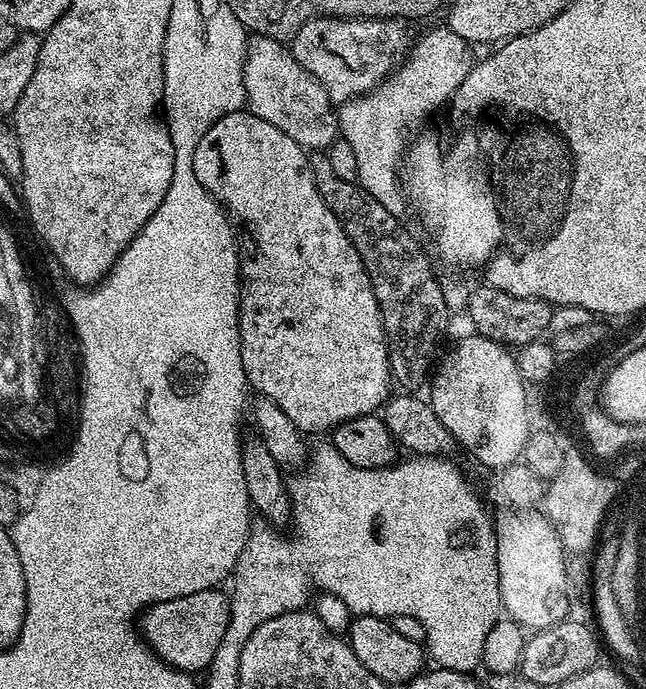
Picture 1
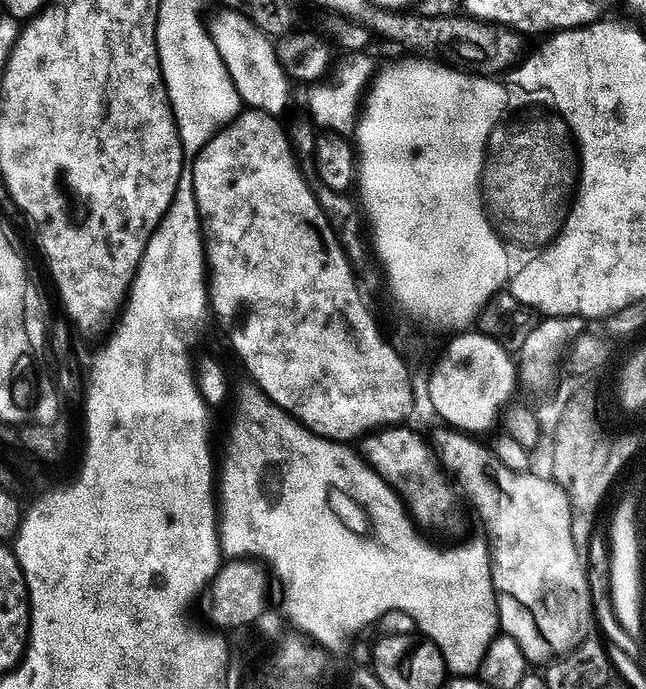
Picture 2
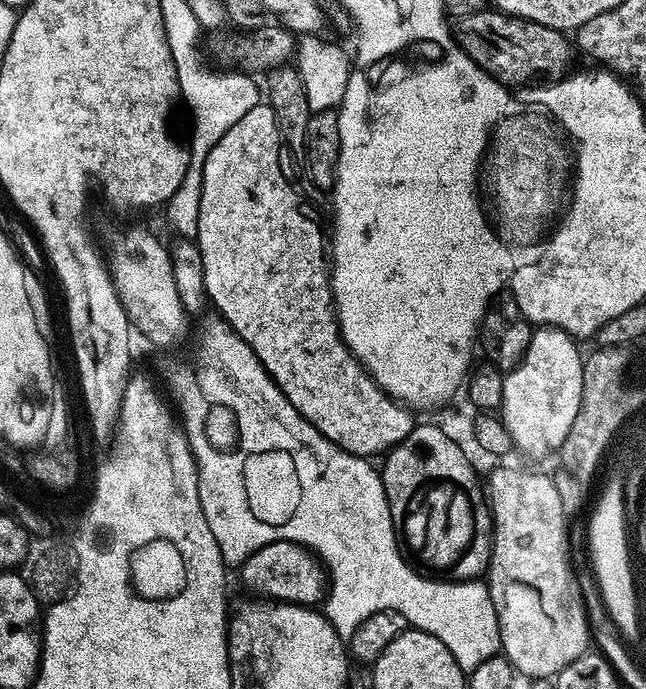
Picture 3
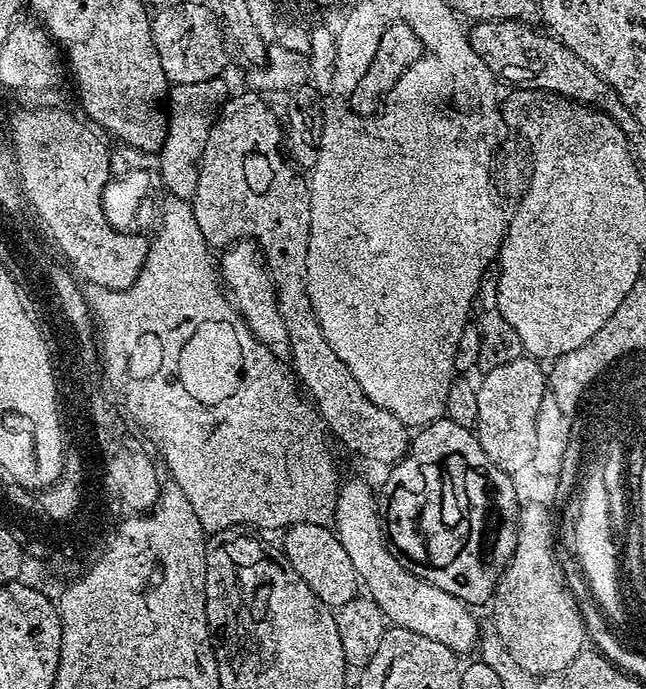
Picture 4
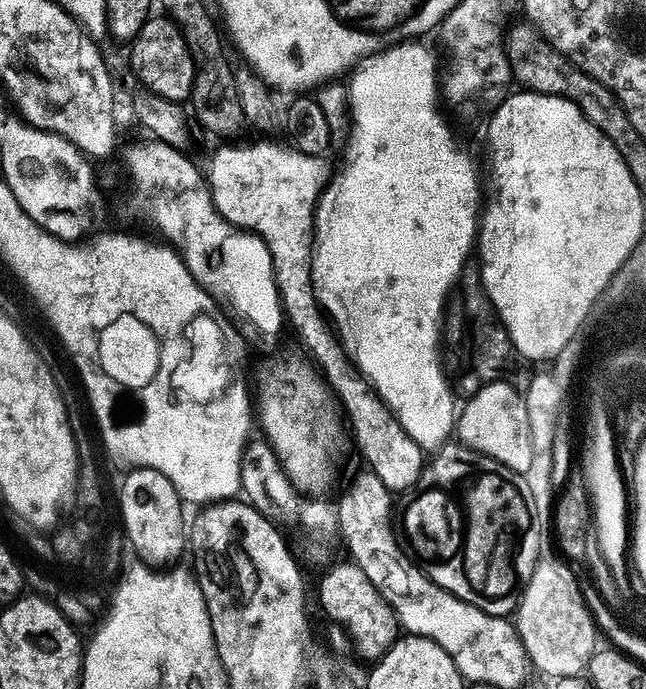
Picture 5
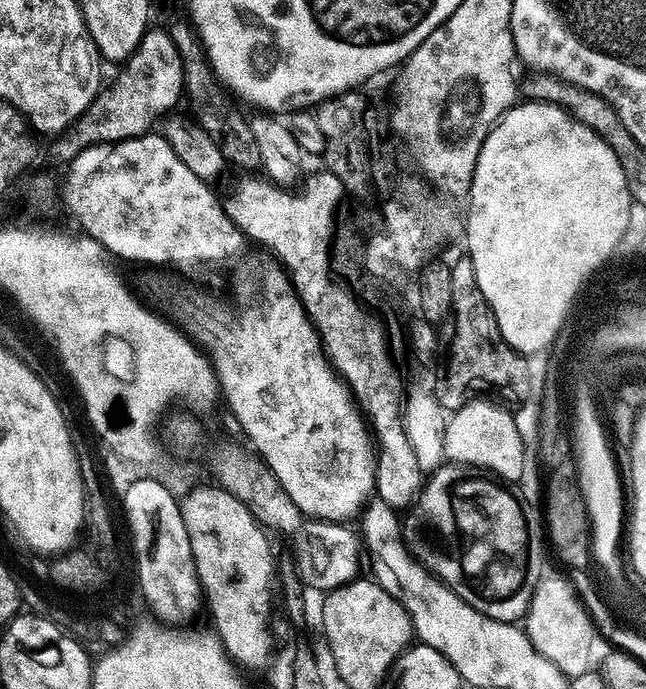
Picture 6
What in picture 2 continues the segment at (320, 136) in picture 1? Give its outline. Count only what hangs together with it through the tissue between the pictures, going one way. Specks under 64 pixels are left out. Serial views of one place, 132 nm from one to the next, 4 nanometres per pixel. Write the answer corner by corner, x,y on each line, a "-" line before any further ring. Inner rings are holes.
223,6
218,10
212,18
209,17
206,27
219,57
227,66
227,73
238,90
241,103
261,112
281,115
280,112
288,102
292,84
281,63
278,62
275,43
267,33
261,31
252,20
240,12

